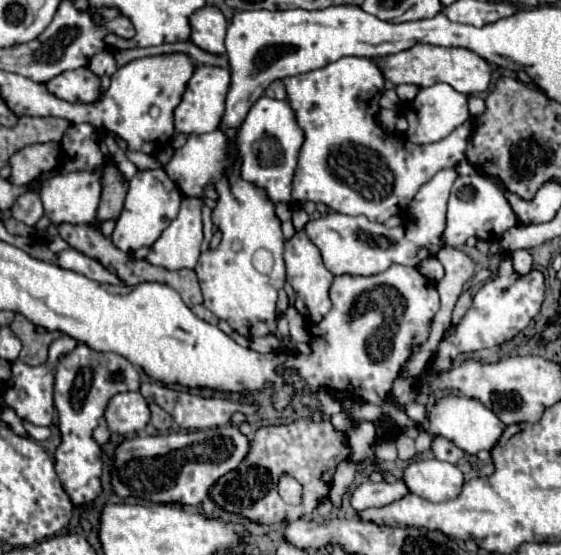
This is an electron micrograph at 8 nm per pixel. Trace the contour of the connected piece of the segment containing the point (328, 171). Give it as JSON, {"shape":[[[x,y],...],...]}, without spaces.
{"shape":[[[341,57],[339,61],[329,63],[321,69],[287,77],[283,83],[287,87],[287,97],[295,111],[297,123],[305,133],[305,143],[301,147],[299,165],[293,179],[293,199],[295,203],[299,201],[299,205],[307,201],[325,203],[337,213],[365,215],[371,221],[383,223],[393,215],[401,215],[405,211],[405,205],[413,199],[419,187],[427,183],[431,175],[435,175],[435,171],[443,167],[457,167],[461,159],[465,159],[467,139],[473,131],[471,119],[459,125],[449,137],[431,145],[413,145],[407,139],[397,139],[395,135],[381,129],[375,115],[379,113],[377,101],[385,89],[385,77],[375,59]]]}

